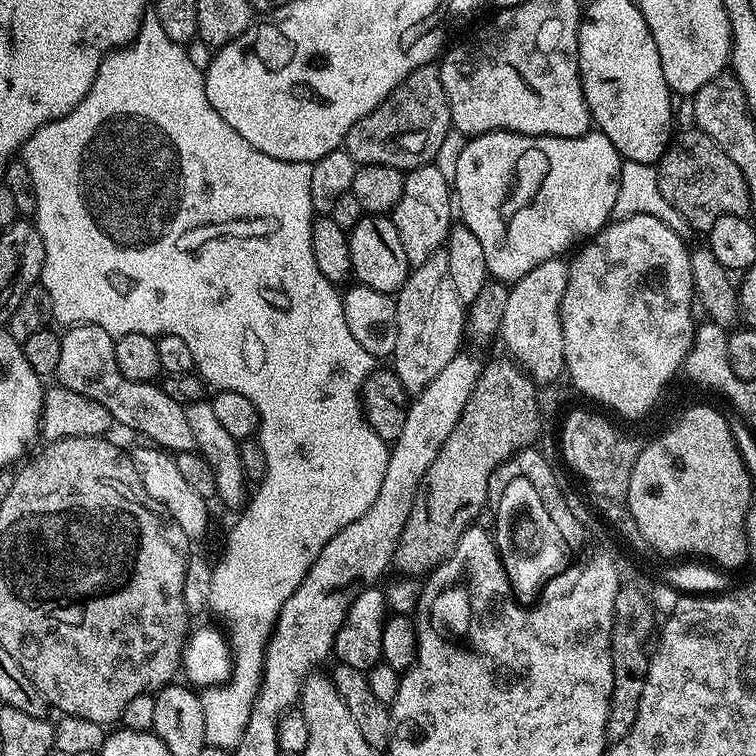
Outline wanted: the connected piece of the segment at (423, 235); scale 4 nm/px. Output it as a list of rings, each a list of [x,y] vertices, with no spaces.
[[[435,162],[411,169],[405,175],[402,198],[398,198],[398,202],[392,207],[390,219],[398,230],[409,269],[422,266],[426,258],[443,249],[448,231],[454,223],[454,192],[450,181],[442,175],[442,170],[438,170]]]

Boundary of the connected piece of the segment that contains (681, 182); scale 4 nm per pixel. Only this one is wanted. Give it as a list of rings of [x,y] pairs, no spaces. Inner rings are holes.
[[[695,126],[689,128],[689,132],[681,136],[679,133],[669,143],[664,157],[658,162],[654,179],[661,197],[685,216],[693,230],[704,234],[714,226],[714,222],[718,222],[720,216],[748,216],[748,207],[754,204],[754,200],[748,195],[748,183],[746,178],[742,178],[742,170],[730,162],[714,138]]]

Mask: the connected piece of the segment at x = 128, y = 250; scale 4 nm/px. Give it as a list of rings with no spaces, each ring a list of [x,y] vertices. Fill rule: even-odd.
[[[155,14],[145,15],[138,34],[129,44],[105,56],[86,98],[82,98],[70,114],[42,126],[24,143],[22,159],[30,170],[30,178],[34,178],[34,223],[42,234],[44,247],[39,283],[50,294],[53,321],[63,326],[97,324],[114,338],[139,332],[153,338],[163,334],[178,335],[190,346],[195,371],[209,389],[250,398],[250,402],[254,402],[254,410],[260,415],[258,439],[262,454],[266,454],[266,474],[255,485],[256,500],[247,501],[234,523],[240,528],[248,528],[248,534],[254,540],[260,540],[260,546],[276,564],[284,564],[280,570],[282,576],[292,580],[292,576],[307,574],[318,554],[322,554],[322,546],[326,546],[338,530],[362,518],[362,514],[374,506],[374,498],[378,498],[378,490],[382,490],[382,478],[386,478],[390,451],[386,441],[364,419],[360,403],[360,387],[374,371],[374,357],[366,354],[366,350],[358,346],[354,334],[350,334],[341,293],[337,285],[331,284],[326,274],[318,270],[314,263],[314,250],[310,250],[310,226],[314,219],[310,202],[312,164],[270,158],[270,154],[262,154],[262,150],[250,146],[250,142],[246,142],[246,138],[242,138],[242,134],[238,134],[238,130],[234,130],[234,126],[230,126],[230,122],[223,120],[218,110],[210,106],[204,73],[190,62],[187,47],[174,42],[174,38],[162,30]],[[294,456],[360,456],[360,462],[294,462]]]

